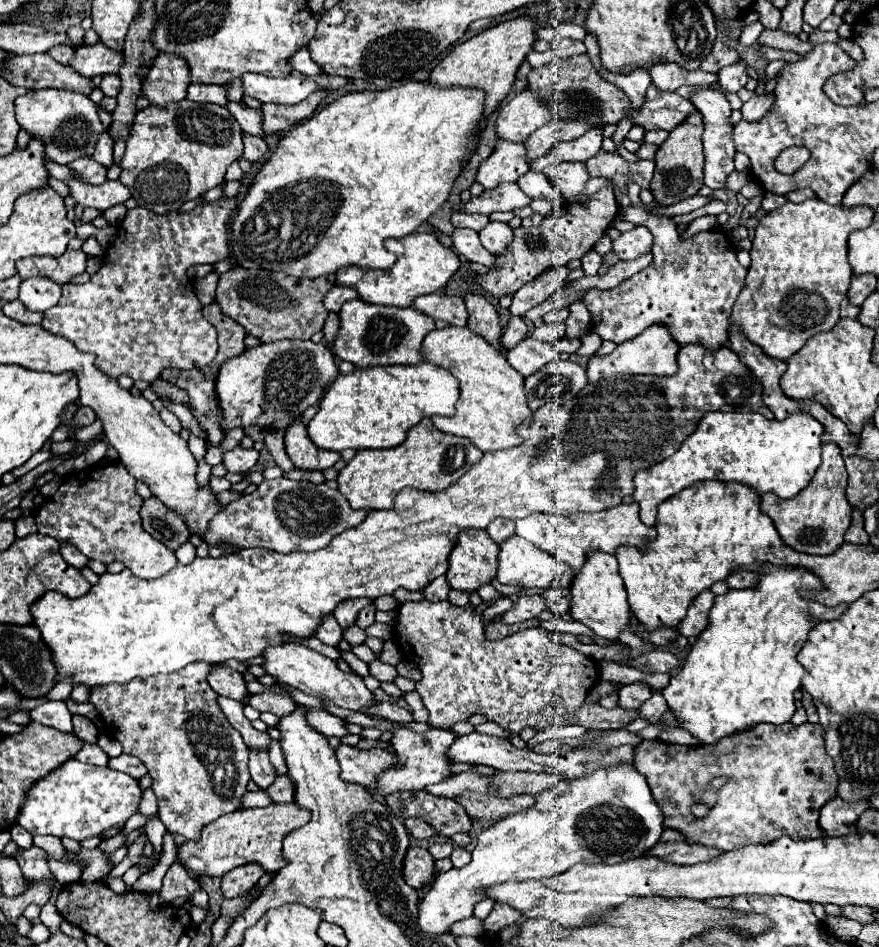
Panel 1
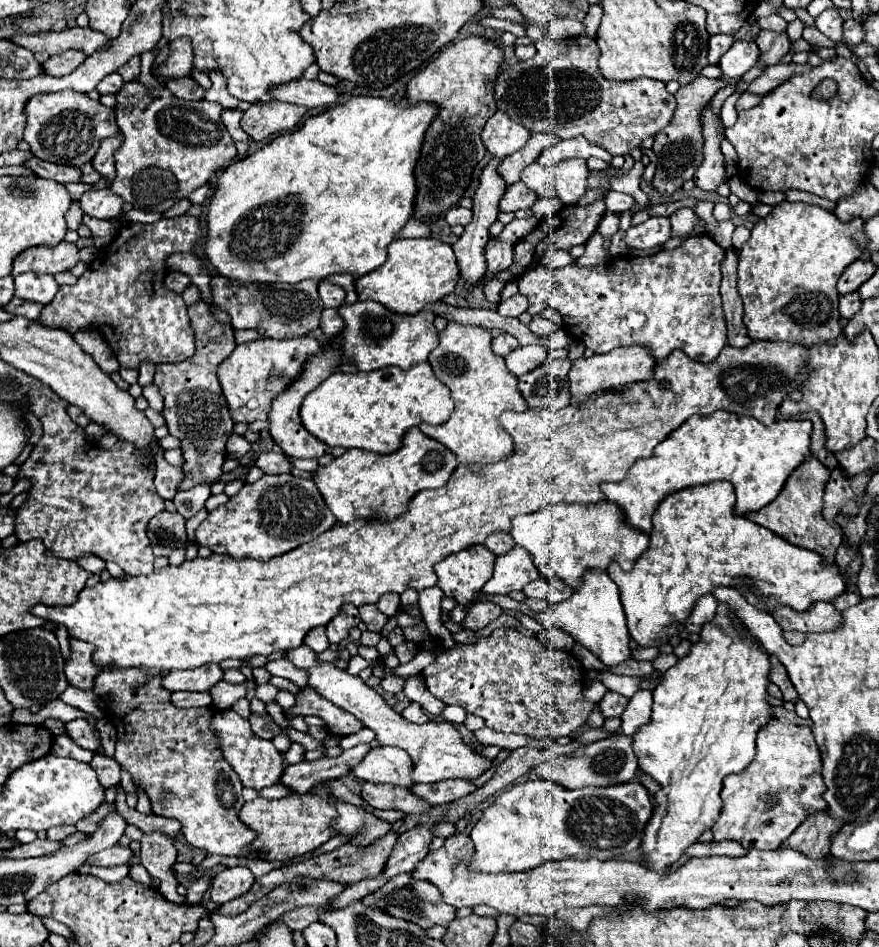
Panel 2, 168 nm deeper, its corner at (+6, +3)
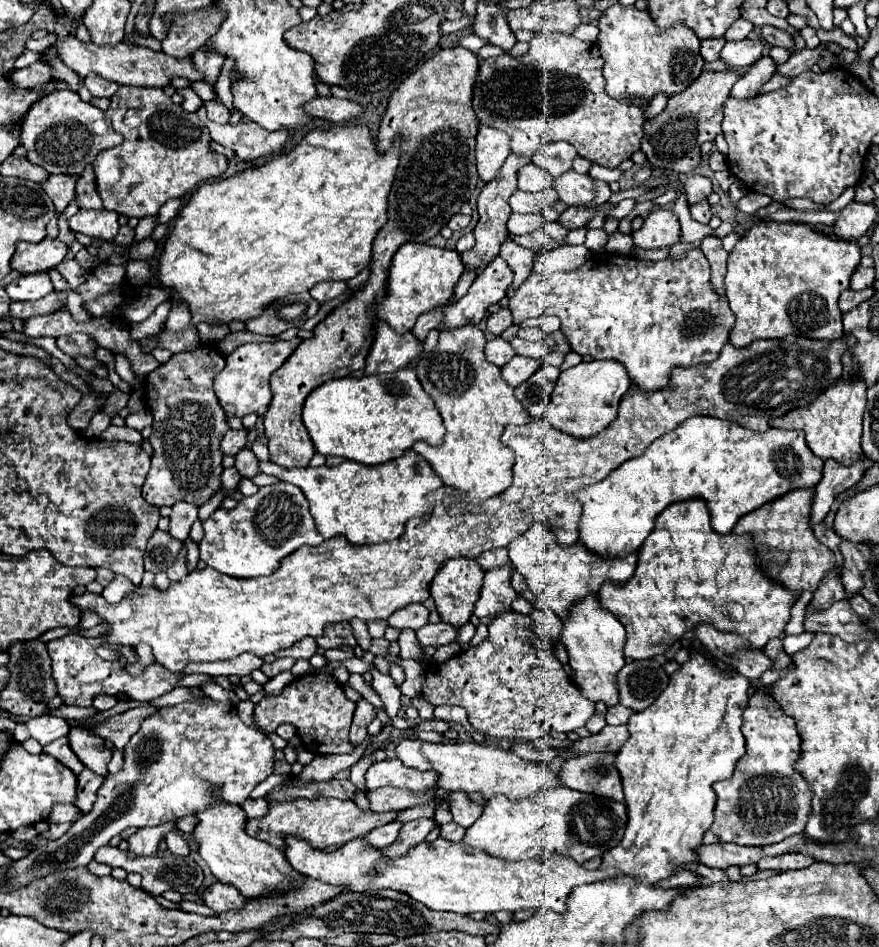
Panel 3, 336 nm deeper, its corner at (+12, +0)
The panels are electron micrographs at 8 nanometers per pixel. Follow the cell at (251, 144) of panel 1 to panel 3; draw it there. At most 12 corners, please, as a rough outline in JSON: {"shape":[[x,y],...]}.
{"shape":[[219,100],[205,102],[209,120],[227,124],[229,110]]}

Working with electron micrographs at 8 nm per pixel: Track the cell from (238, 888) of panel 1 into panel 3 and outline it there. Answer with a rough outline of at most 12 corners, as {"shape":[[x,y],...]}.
{"shape":[[211,884],[203,902],[215,912],[239,910],[245,896],[231,884]]}

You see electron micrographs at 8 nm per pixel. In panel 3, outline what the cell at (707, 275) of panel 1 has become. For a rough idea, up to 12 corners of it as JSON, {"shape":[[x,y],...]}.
{"shape":[[699,248],[533,272],[515,324],[655,392],[713,362],[735,316]]}

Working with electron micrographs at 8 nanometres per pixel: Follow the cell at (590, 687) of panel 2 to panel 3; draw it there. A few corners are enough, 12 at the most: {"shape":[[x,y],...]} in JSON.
{"shape":[[587,596],[563,620],[573,684],[619,702],[625,628]]}

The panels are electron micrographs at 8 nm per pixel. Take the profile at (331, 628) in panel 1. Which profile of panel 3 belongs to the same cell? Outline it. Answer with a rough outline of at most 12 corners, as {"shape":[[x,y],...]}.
{"shape":[[313,638],[299,640],[291,648],[275,652],[277,658],[291,656],[309,660],[317,652]]}

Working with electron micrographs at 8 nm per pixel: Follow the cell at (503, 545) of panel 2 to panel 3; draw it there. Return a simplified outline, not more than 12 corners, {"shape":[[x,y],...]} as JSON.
{"shape":[[493,548],[477,558],[487,572],[509,566],[507,548]]}

